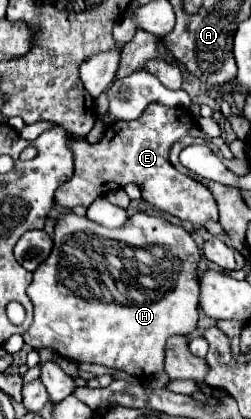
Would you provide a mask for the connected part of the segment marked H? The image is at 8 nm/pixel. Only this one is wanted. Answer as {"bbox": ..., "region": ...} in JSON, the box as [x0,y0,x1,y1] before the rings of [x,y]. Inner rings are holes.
{"bbox":[24,212,200,378],"region":[[[72,212],[64,214],[56,222],[54,250],[48,256],[48,260],[42,262],[40,268],[34,270],[34,280],[28,286],[28,296],[30,296],[32,304],[34,304],[34,322],[24,332],[24,342],[30,344],[32,348],[44,348],[44,346],[52,348],[60,356],[64,356],[68,360],[74,360],[78,364],[94,362],[94,364],[102,364],[102,366],[108,366],[108,368],[116,368],[116,370],[128,372],[128,374],[132,374],[136,378],[148,378],[148,376],[160,374],[160,372],[164,372],[166,342],[172,336],[188,336],[190,332],[194,332],[196,322],[198,322],[198,294],[200,294],[200,290],[198,290],[198,276],[196,276],[198,260],[200,260],[200,252],[198,252],[198,246],[192,240],[192,236],[182,226],[170,224],[164,218],[148,216],[148,214],[134,214],[134,216],[130,216],[126,220],[126,224],[122,228],[108,230],[108,228],[92,224],[88,218],[80,218],[80,216],[72,214]]]}

